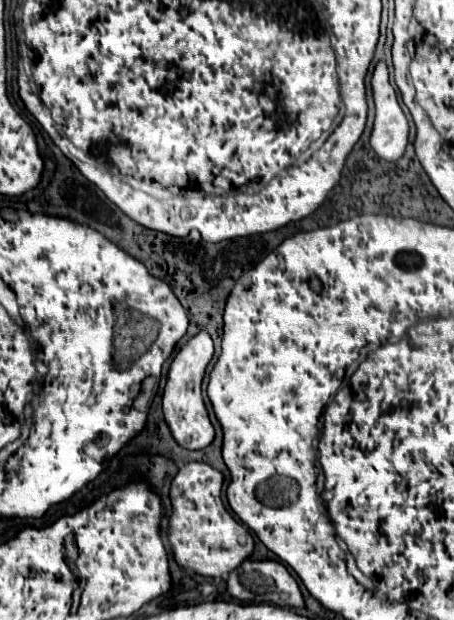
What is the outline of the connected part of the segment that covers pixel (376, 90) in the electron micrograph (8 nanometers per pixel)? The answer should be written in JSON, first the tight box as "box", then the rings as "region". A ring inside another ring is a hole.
{"box":[371,60,409,162],"region":[[[385,60],[377,62],[371,76],[371,88],[375,102],[371,148],[379,158],[387,162],[395,162],[405,152],[409,124],[399,106],[397,92],[389,82],[389,70]]]}

